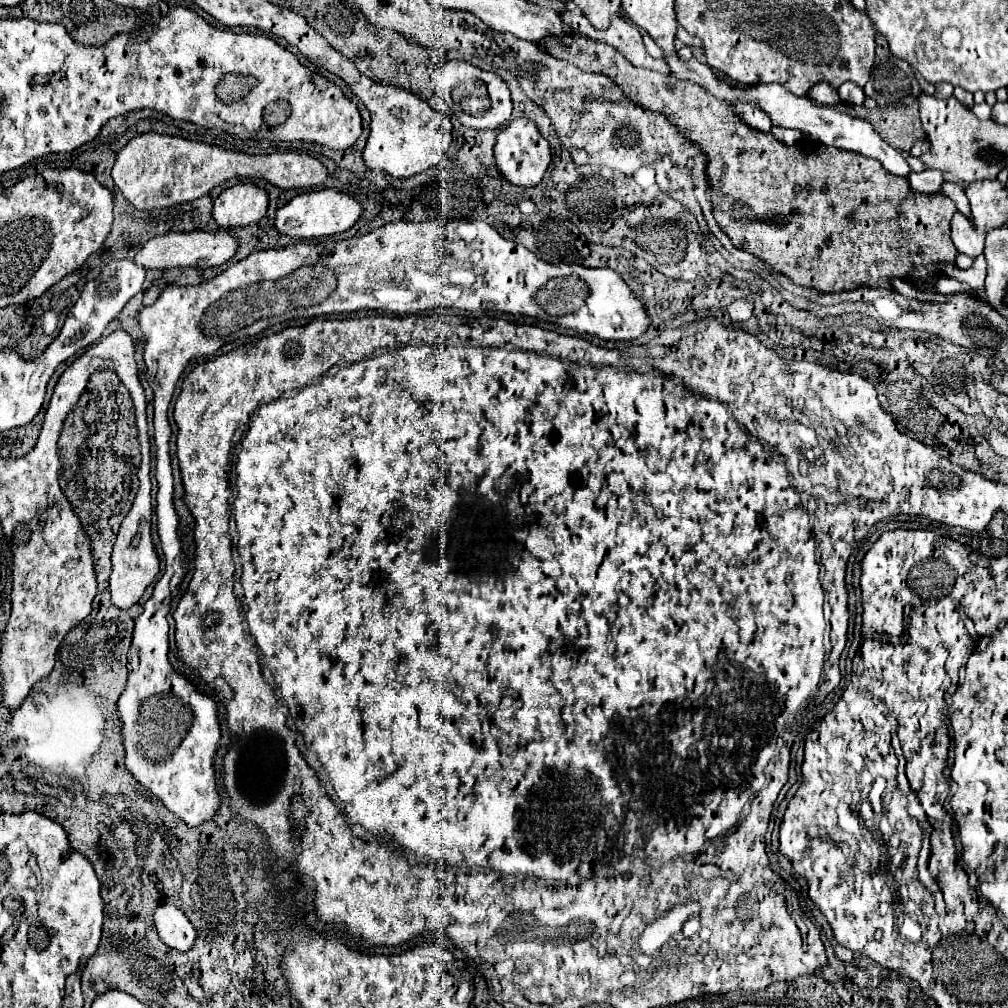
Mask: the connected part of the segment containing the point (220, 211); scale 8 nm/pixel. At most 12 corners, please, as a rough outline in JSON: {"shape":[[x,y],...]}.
{"shape":[[255,184],[227,188],[213,202],[221,230],[245,228],[267,212]]}

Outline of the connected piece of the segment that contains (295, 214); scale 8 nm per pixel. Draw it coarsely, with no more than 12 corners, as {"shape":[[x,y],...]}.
{"shape":[[339,190],[299,194],[275,228],[313,242],[349,230],[361,204]]}

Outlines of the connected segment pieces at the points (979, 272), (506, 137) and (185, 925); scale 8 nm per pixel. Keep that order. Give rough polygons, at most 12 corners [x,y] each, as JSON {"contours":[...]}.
{"contours":[[[981,253],[969,270],[947,270],[967,288],[983,290],[985,257]],[[519,118],[495,142],[499,172],[517,186],[543,178],[551,148]],[[175,904],[155,910],[159,938],[179,952],[195,944],[195,928]]]}

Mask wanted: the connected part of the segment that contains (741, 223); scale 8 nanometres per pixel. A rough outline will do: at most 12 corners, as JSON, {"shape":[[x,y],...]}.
{"shape":[[585,36],[605,74],[707,160],[731,244],[817,292],[955,266],[949,196],[793,146],[701,86]]}

